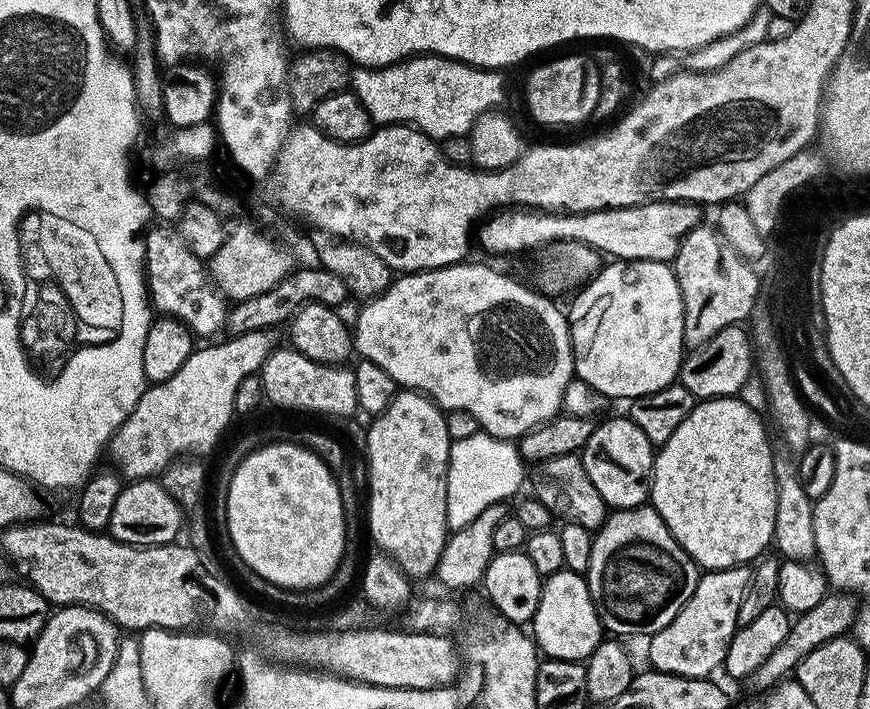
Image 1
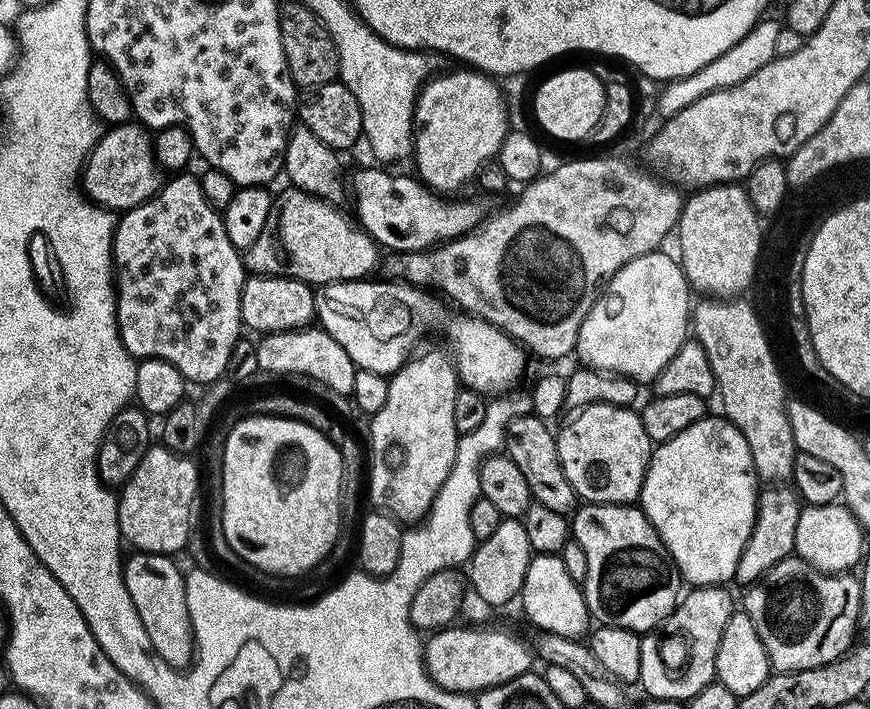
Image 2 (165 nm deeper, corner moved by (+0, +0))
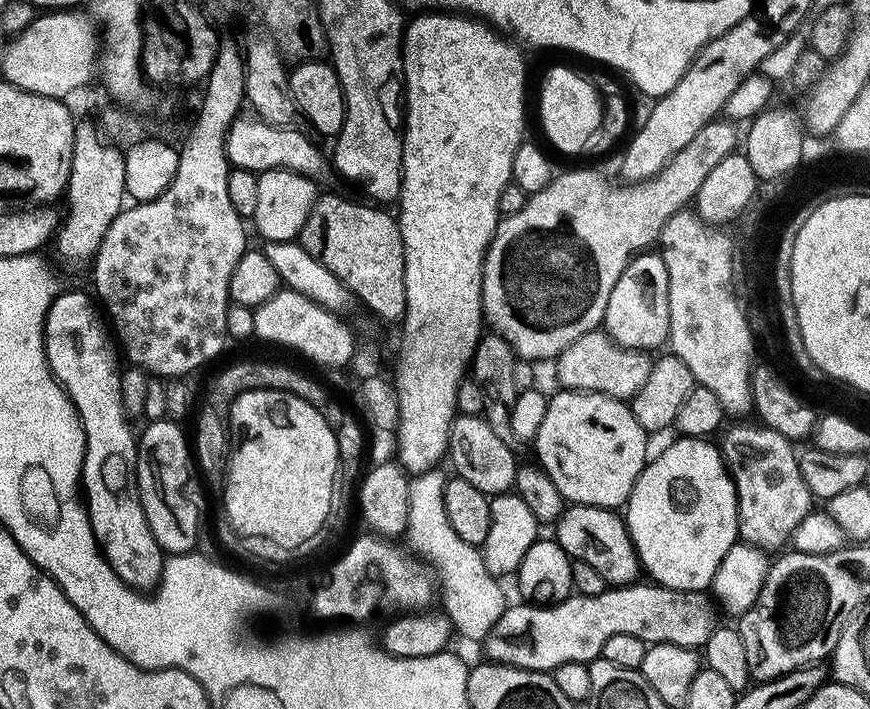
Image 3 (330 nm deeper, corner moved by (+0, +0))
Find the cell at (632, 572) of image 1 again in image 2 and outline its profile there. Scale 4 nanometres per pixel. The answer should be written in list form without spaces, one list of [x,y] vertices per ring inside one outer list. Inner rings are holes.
[[[581,503],[571,513],[570,536],[586,553],[584,601],[589,617],[597,625],[648,634],[659,629],[680,603],[680,571],[643,508]]]

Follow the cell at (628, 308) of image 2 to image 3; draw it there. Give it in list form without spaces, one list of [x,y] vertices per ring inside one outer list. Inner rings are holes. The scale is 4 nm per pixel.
[[[641,254],[628,261],[606,306],[603,327],[609,336],[624,348],[653,350],[668,339],[670,310],[668,309],[668,279],[663,255]]]

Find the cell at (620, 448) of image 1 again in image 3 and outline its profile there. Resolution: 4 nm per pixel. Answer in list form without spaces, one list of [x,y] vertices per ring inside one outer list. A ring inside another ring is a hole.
[[[597,392],[557,393],[549,399],[546,418],[538,429],[535,459],[554,478],[554,486],[568,504],[623,509],[650,459],[649,433],[638,426],[638,418],[625,401]]]

